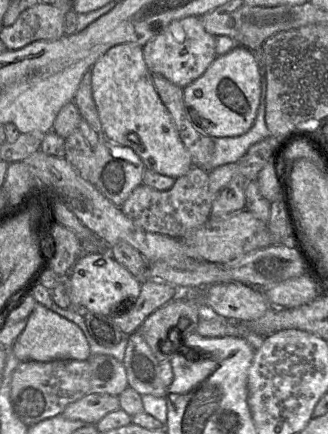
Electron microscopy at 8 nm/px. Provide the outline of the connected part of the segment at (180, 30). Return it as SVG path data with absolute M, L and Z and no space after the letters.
M197 16L172 21L163 32L150 39L142 50L151 74L161 75L181 88L199 78L217 57L215 37L206 32Z

